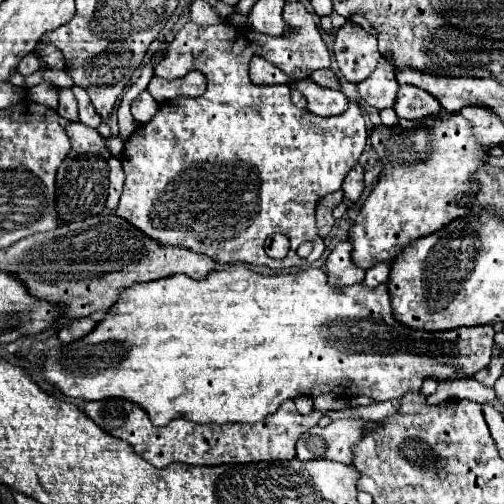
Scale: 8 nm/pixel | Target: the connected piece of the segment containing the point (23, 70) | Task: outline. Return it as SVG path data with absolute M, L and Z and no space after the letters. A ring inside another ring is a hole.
M31 52L20 60L17 70L23 77L25 77L25 75L31 75L31 73L40 70L39 60L35 57L35 54Z

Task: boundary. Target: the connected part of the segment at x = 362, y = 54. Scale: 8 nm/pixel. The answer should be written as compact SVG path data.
M345 23L345 27L335 33L333 49L339 69L349 83L365 81L375 71L381 57L375 37L353 23Z

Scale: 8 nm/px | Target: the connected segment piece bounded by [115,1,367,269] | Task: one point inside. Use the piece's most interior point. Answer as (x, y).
(219, 173)

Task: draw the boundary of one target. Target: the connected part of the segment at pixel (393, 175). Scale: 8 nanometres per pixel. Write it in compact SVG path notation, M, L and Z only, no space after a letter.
M445 111L441 117L427 117L419 121L401 119L399 125L393 129L373 129L371 145L383 161L383 171L377 179L377 185L365 199L357 221L349 229L349 241L353 245L351 257L361 269L369 269L379 261L393 263L395 257L419 237L427 237L439 231L443 225L449 225L451 221L469 215L469 207L455 205L455 197L467 193L467 199L471 199L471 195L479 189L479 183L473 183L471 175L477 171L479 165L483 165L481 155L487 153L485 147L475 141L469 121L461 115L449 115Z

